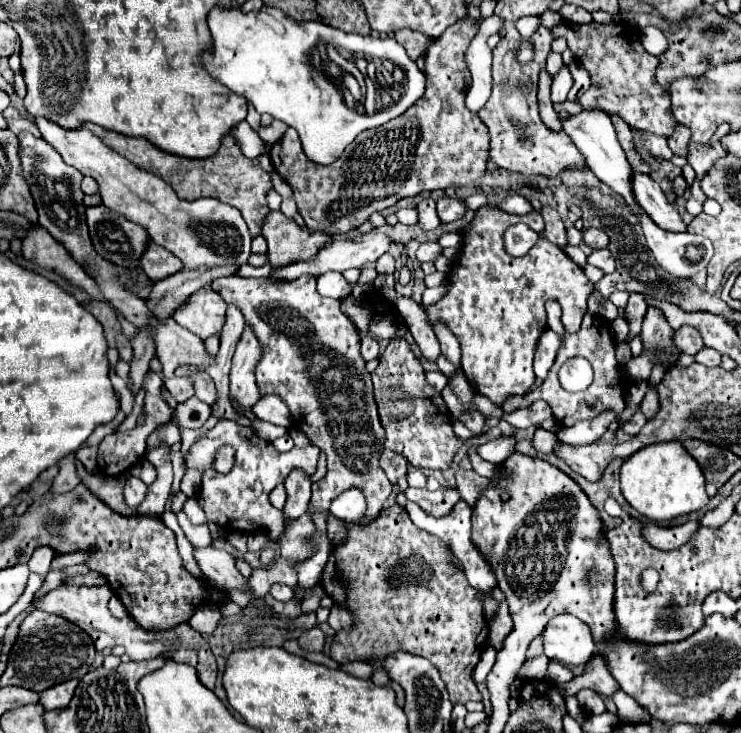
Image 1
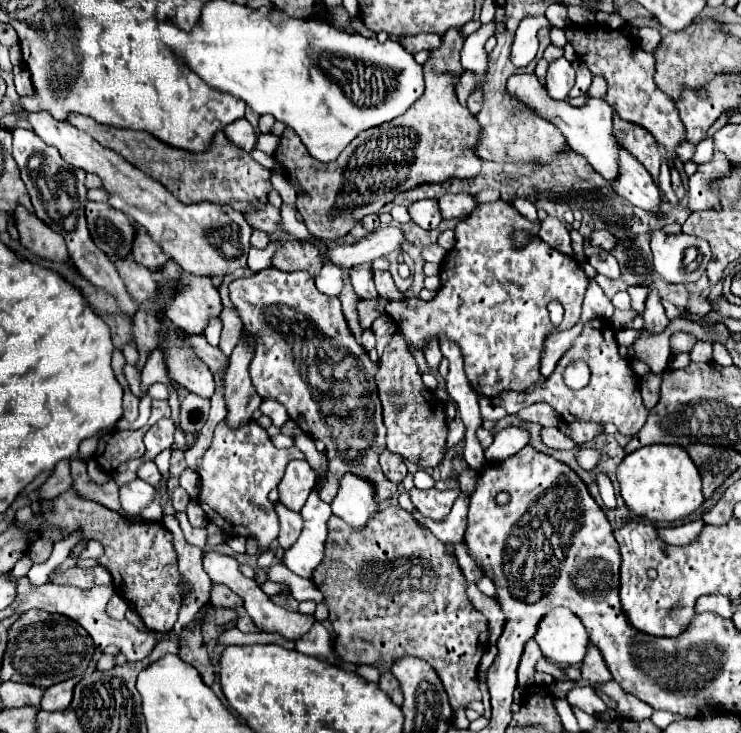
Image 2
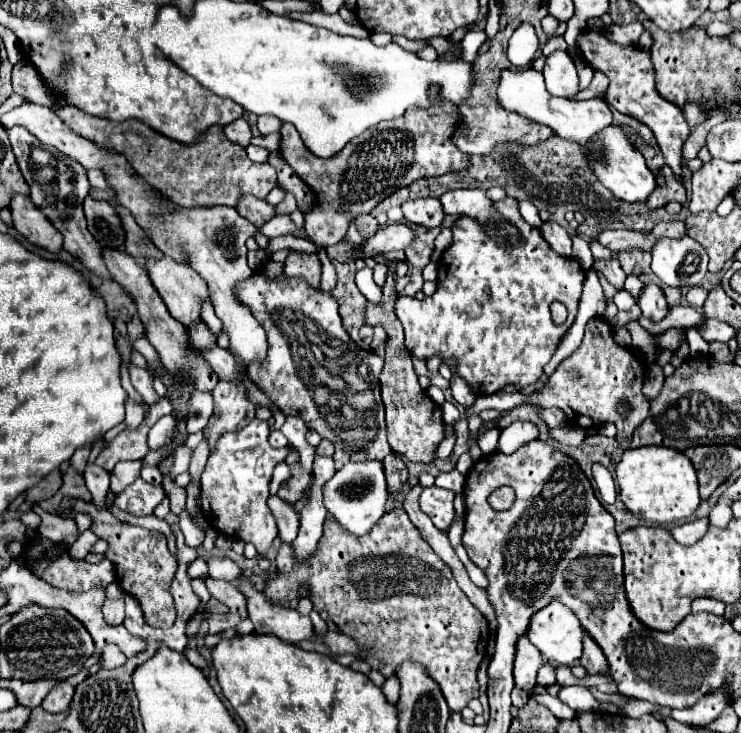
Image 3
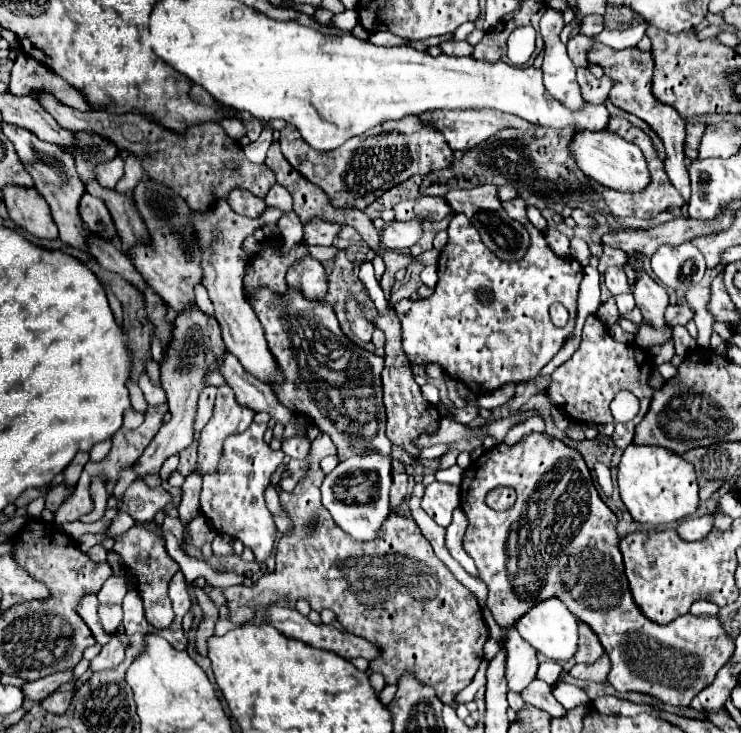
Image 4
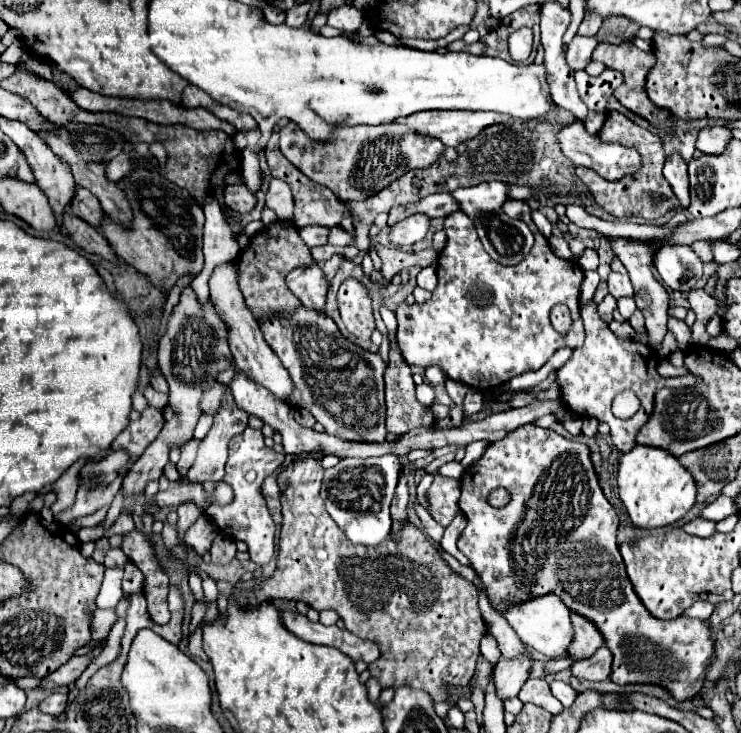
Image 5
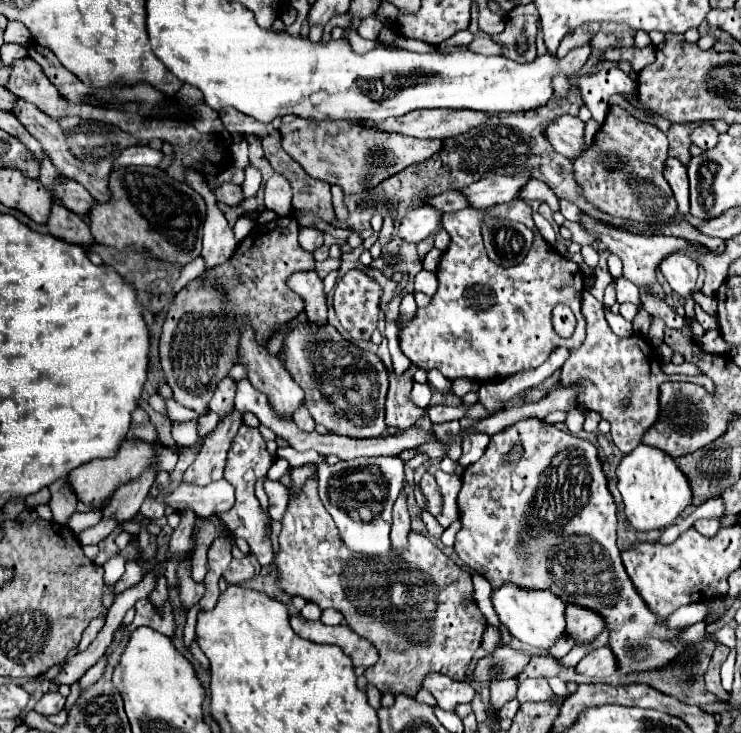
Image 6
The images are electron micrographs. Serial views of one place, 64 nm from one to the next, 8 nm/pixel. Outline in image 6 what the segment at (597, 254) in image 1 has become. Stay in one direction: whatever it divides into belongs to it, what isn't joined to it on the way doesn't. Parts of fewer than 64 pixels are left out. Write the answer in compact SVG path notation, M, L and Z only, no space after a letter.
M624 278L616 280L616 298L618 298L618 302L632 302L636 306L642 306L636 284L632 284L632 282L624 280Z

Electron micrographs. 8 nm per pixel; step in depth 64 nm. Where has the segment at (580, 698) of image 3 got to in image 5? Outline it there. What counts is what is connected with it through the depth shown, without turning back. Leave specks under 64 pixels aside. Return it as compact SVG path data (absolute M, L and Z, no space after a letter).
M554 680L554 682L550 684L550 688L552 688L552 694L554 694L564 706L572 706L572 702L574 702L574 698L576 698L576 694L578 694L570 684L560 682L560 680Z

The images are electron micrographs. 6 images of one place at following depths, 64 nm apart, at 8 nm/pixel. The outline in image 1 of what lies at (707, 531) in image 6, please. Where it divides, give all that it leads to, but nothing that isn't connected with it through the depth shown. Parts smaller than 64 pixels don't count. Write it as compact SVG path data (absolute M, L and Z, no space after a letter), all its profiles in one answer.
M690 520L682 526L672 526L672 528L660 528L656 524L646 522L644 538L660 550L674 550L674 548L680 548L682 544L686 544L696 534L698 528L700 528L700 524L696 520Z

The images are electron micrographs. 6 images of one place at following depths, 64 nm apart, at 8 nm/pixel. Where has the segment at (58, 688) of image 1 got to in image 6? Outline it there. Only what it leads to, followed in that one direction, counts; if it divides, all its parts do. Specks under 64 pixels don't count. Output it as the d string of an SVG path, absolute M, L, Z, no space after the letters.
M48 692L48 694L44 694L44 696L36 702L34 710L40 712L40 714L44 714L44 716L58 714L58 712L64 708L64 702L66 702L66 698L60 696L58 692Z

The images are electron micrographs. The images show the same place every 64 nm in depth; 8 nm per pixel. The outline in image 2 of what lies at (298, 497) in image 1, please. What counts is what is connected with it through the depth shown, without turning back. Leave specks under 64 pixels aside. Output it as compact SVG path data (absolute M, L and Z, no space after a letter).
M292 460L286 466L286 474L280 480L280 502L288 509L298 512L304 506L312 488L315 485L316 475L308 462Z

